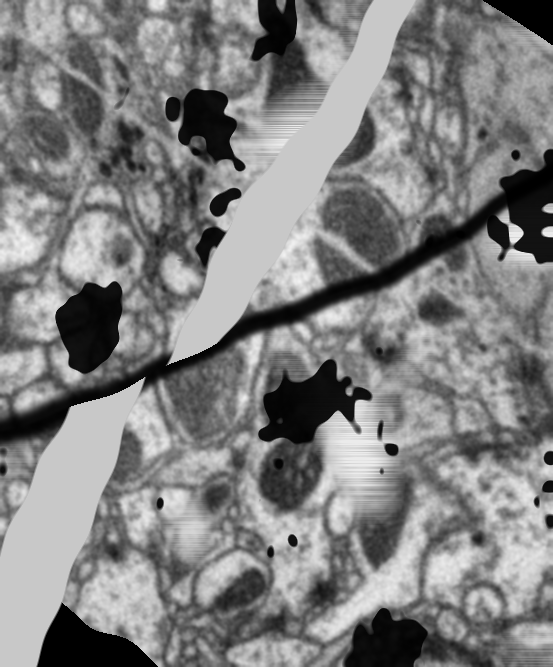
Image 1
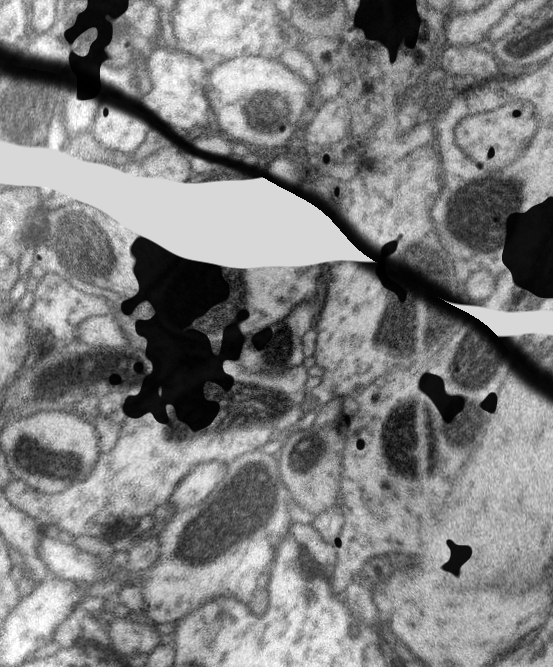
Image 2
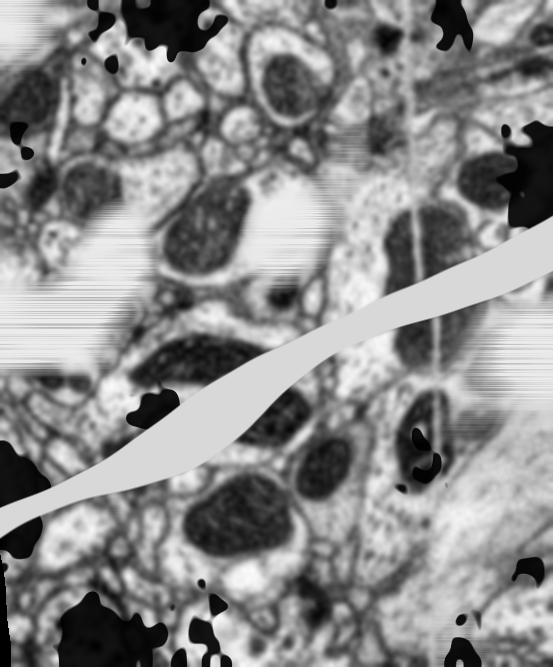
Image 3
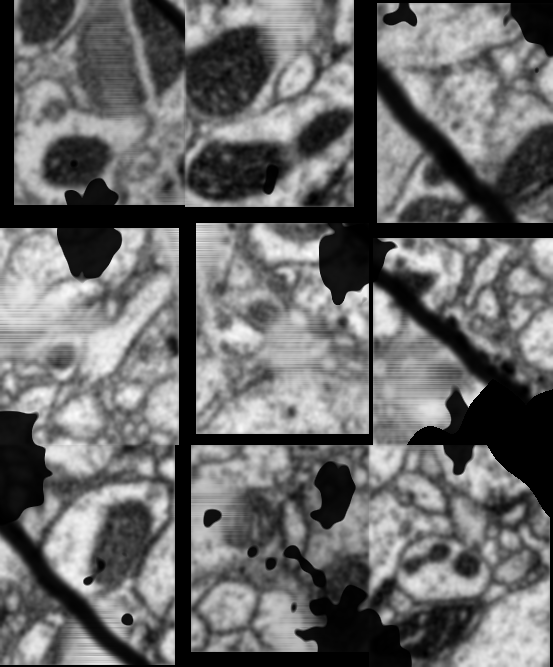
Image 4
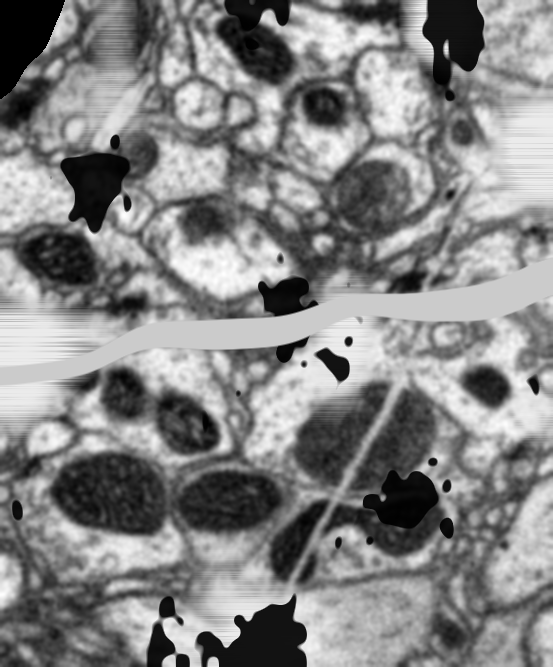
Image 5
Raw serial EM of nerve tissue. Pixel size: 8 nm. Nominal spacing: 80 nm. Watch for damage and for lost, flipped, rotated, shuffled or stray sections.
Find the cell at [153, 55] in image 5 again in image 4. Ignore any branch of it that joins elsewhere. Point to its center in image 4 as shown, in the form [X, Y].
[295, 524]

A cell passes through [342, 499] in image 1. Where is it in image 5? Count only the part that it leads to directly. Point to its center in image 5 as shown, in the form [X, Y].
[42, 438]

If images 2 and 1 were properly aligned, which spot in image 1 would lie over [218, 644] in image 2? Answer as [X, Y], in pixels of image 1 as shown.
[474, 571]

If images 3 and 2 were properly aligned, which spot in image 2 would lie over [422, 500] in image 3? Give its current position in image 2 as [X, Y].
[410, 499]

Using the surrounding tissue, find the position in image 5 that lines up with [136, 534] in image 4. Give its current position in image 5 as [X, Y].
[187, 217]

